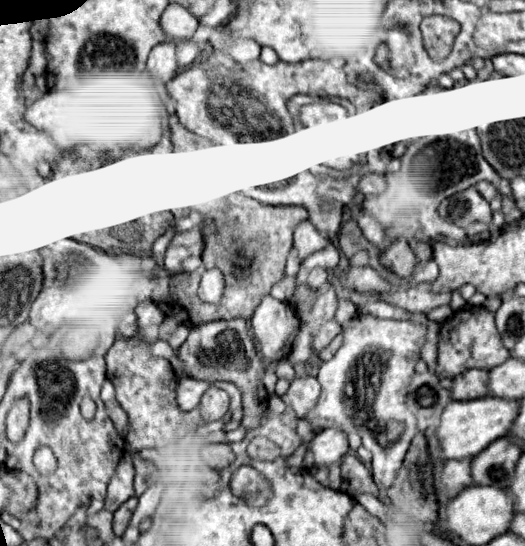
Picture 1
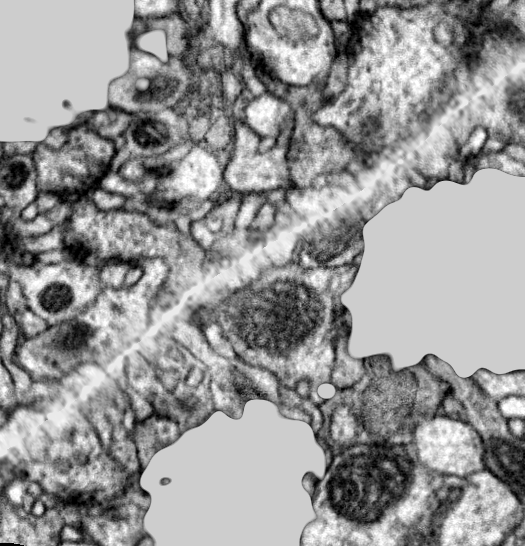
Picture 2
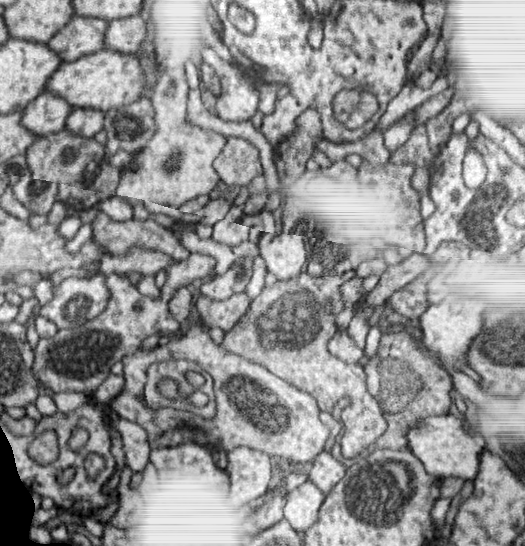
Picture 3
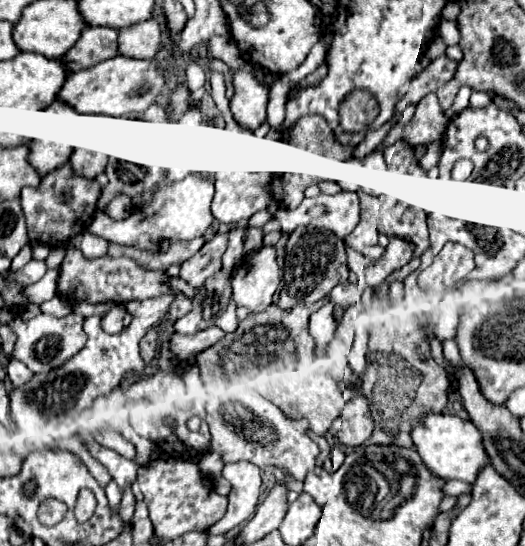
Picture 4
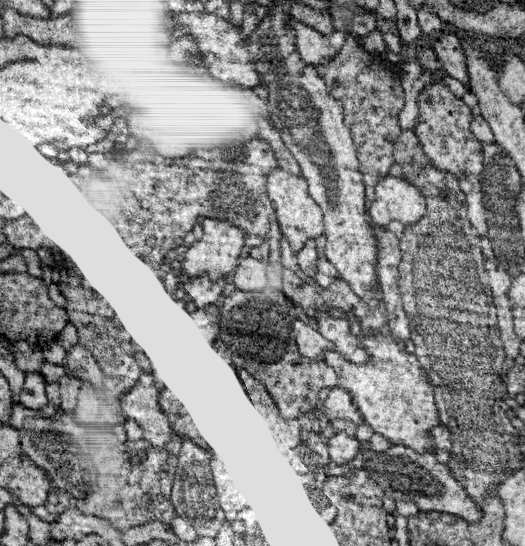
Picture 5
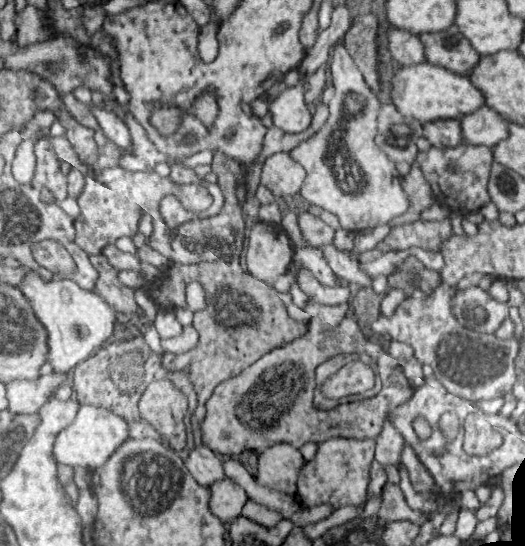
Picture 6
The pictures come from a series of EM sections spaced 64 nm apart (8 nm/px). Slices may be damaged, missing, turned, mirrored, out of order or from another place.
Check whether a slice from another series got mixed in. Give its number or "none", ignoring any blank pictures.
5

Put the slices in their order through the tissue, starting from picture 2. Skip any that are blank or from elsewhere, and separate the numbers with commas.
2, 4, 3, 6, 1

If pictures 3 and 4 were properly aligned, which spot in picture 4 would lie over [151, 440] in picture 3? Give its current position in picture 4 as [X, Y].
[140, 469]

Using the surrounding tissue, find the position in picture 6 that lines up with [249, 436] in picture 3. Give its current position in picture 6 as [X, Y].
[278, 425]

